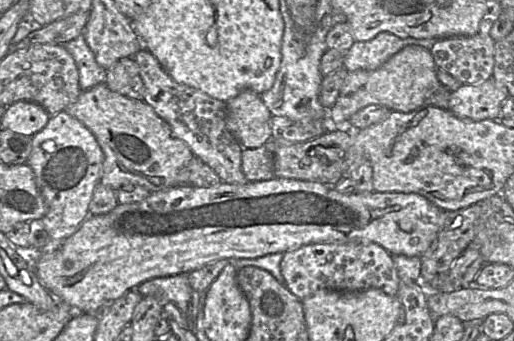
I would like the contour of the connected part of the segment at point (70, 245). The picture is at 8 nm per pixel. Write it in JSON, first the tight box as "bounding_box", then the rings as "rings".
{"bounding_box":[35,177,443,315],"rings":[[[274,177],[265,181],[251,181],[245,184],[235,184],[221,182],[219,185],[212,187],[196,187],[193,185],[179,185],[171,188],[162,189],[151,194],[144,200],[130,204],[118,204],[108,213],[93,215],[89,211],[89,216],[84,220],[79,229],[65,239],[62,246],[55,252],[41,255],[37,261],[35,273],[39,282],[45,287],[57,300],[67,302],[72,306],[76,313],[87,313],[90,315],[98,314],[102,305],[108,301],[114,301],[123,296],[134,286],[141,283],[165,276],[174,276],[182,273],[189,273],[205,265],[213,263],[220,259],[243,259],[257,258],[267,254],[285,253],[294,251],[304,245],[318,243],[345,243],[349,241],[372,242],[377,243],[387,250],[391,255],[404,255],[407,257],[422,256],[436,239],[439,230],[443,226],[443,210],[434,205],[426,197],[417,193],[401,192],[353,192],[342,194],[335,190],[332,185],[316,181],[306,181],[298,179],[289,179]]]}

